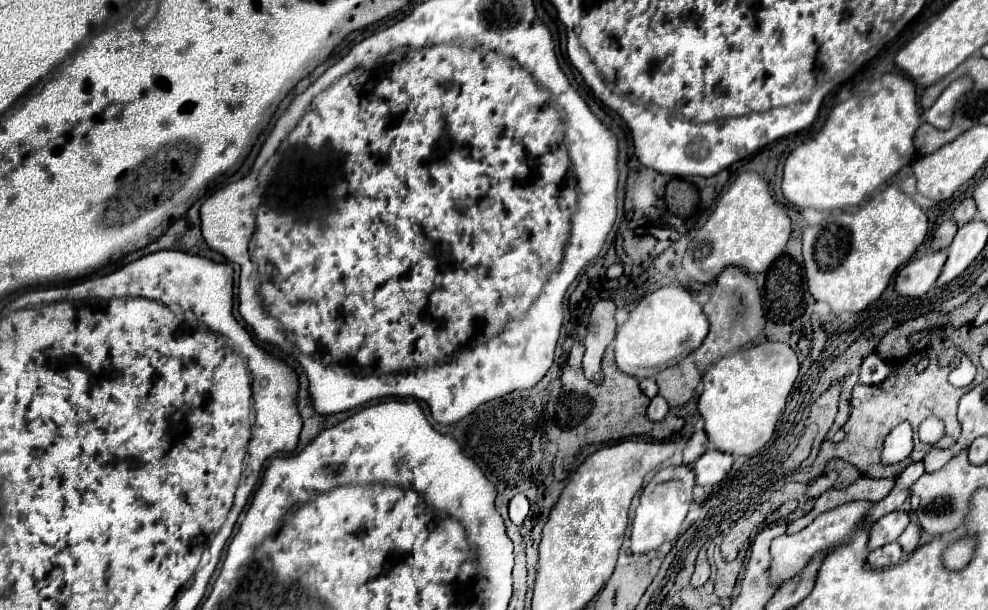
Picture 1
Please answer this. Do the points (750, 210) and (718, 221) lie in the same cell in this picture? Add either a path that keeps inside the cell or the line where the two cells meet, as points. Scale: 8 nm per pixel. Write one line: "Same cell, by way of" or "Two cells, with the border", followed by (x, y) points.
Same cell, by way of (722, 214)

